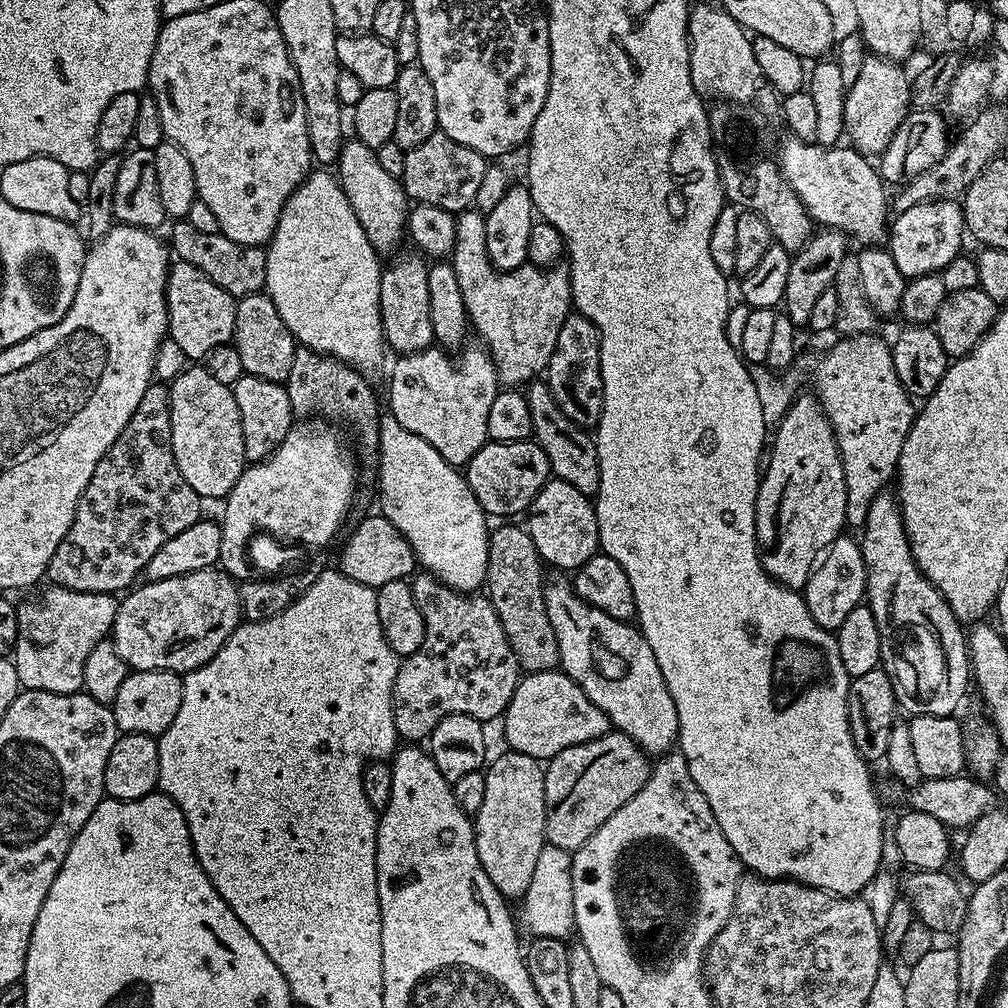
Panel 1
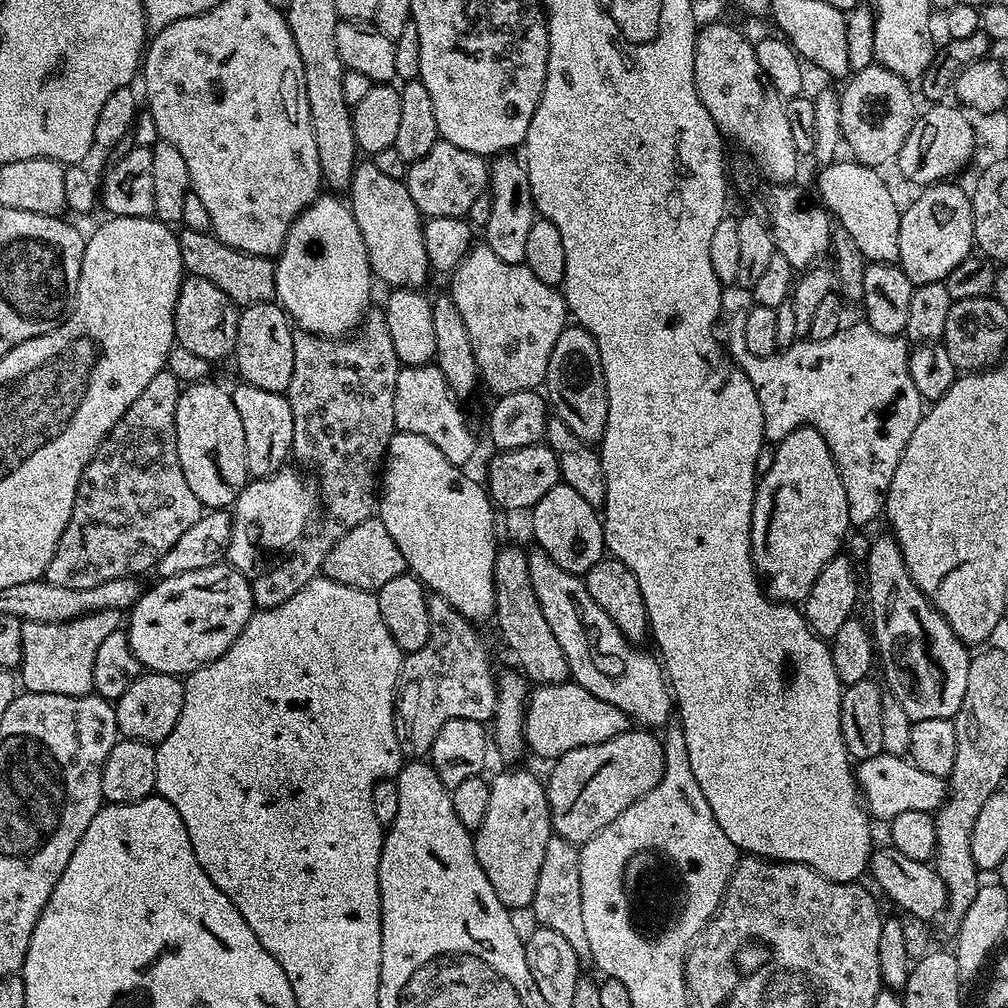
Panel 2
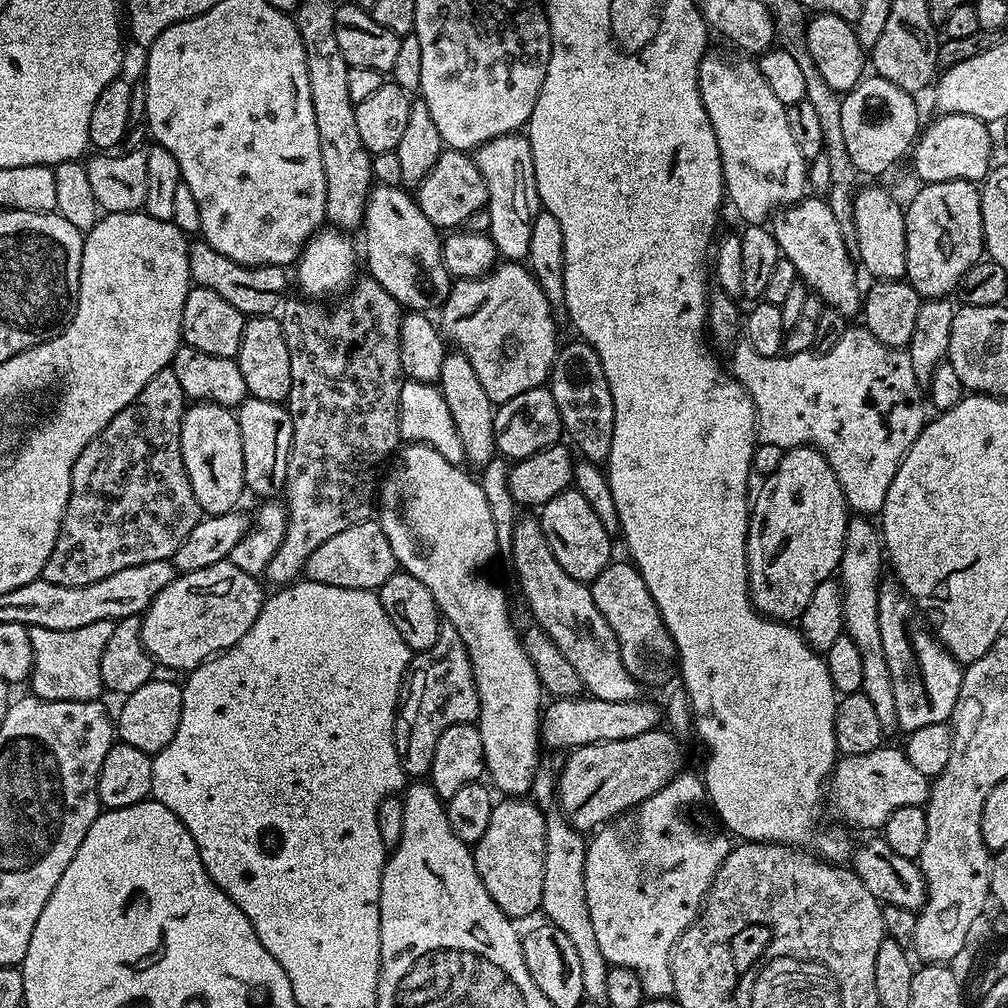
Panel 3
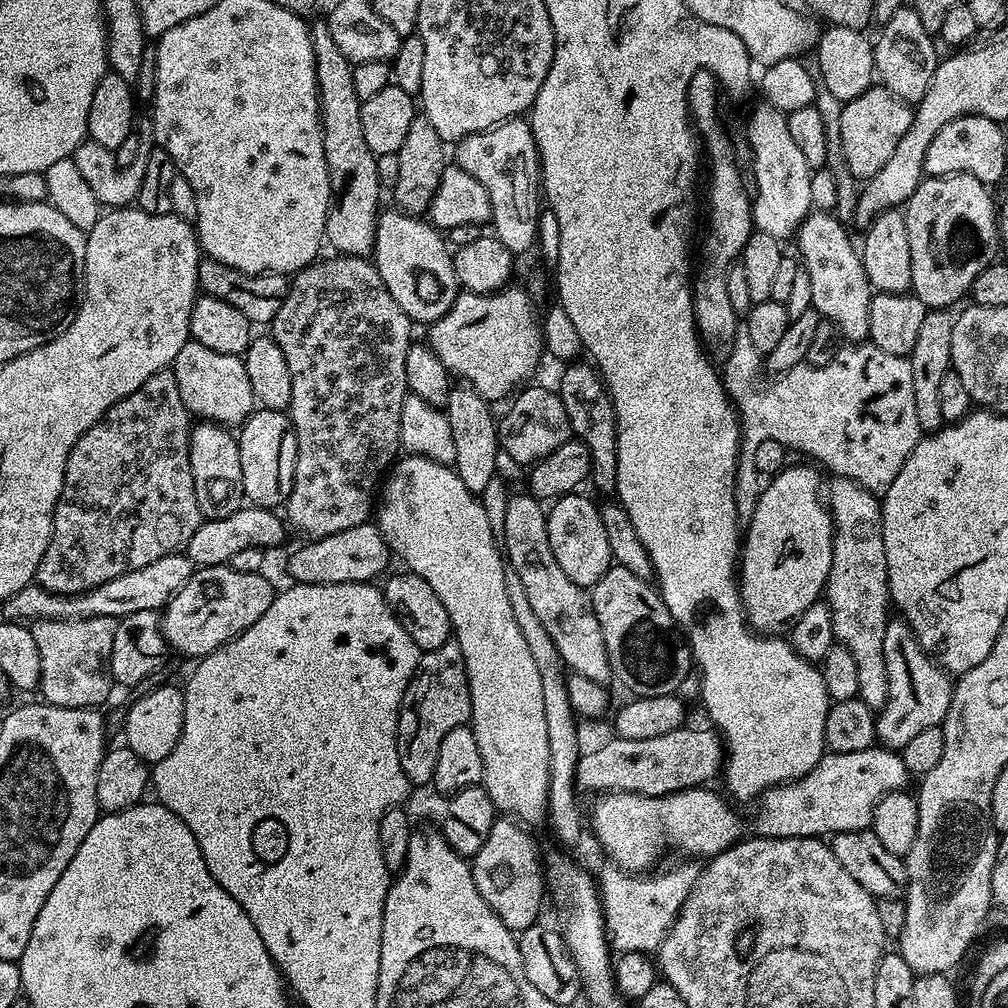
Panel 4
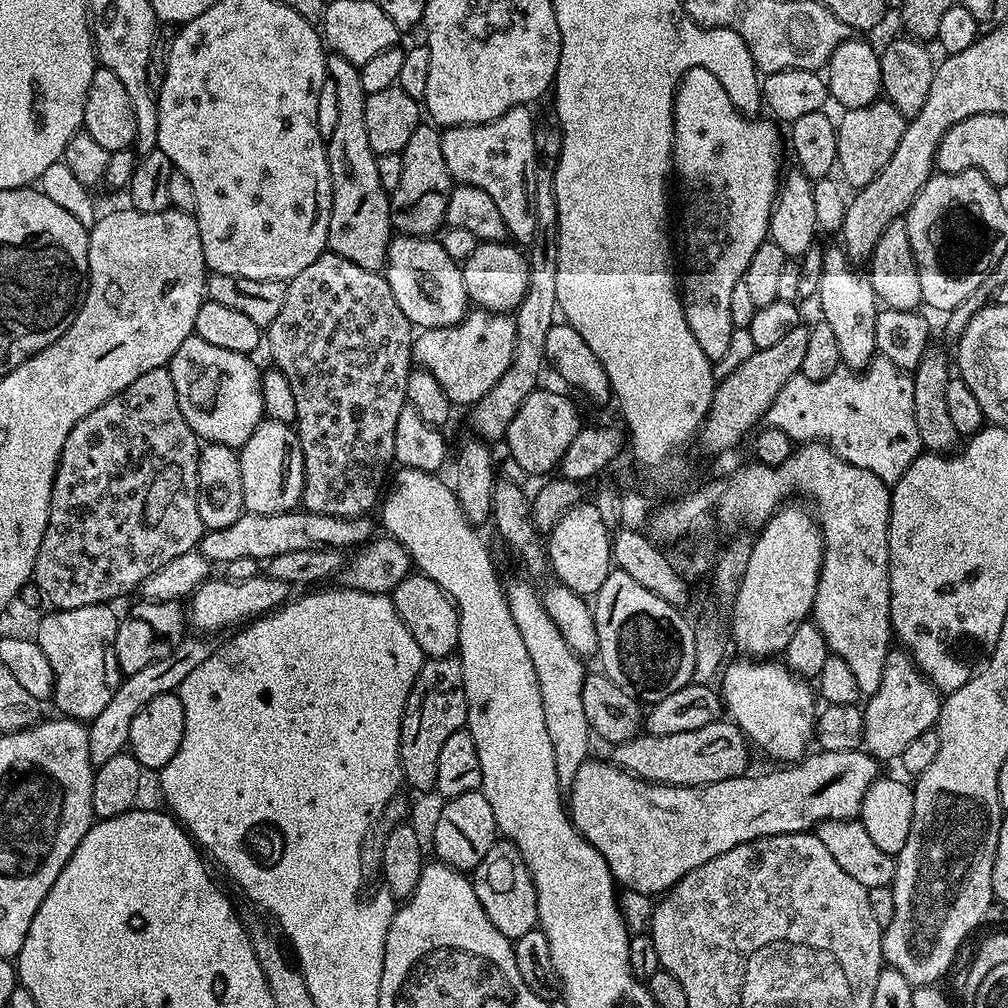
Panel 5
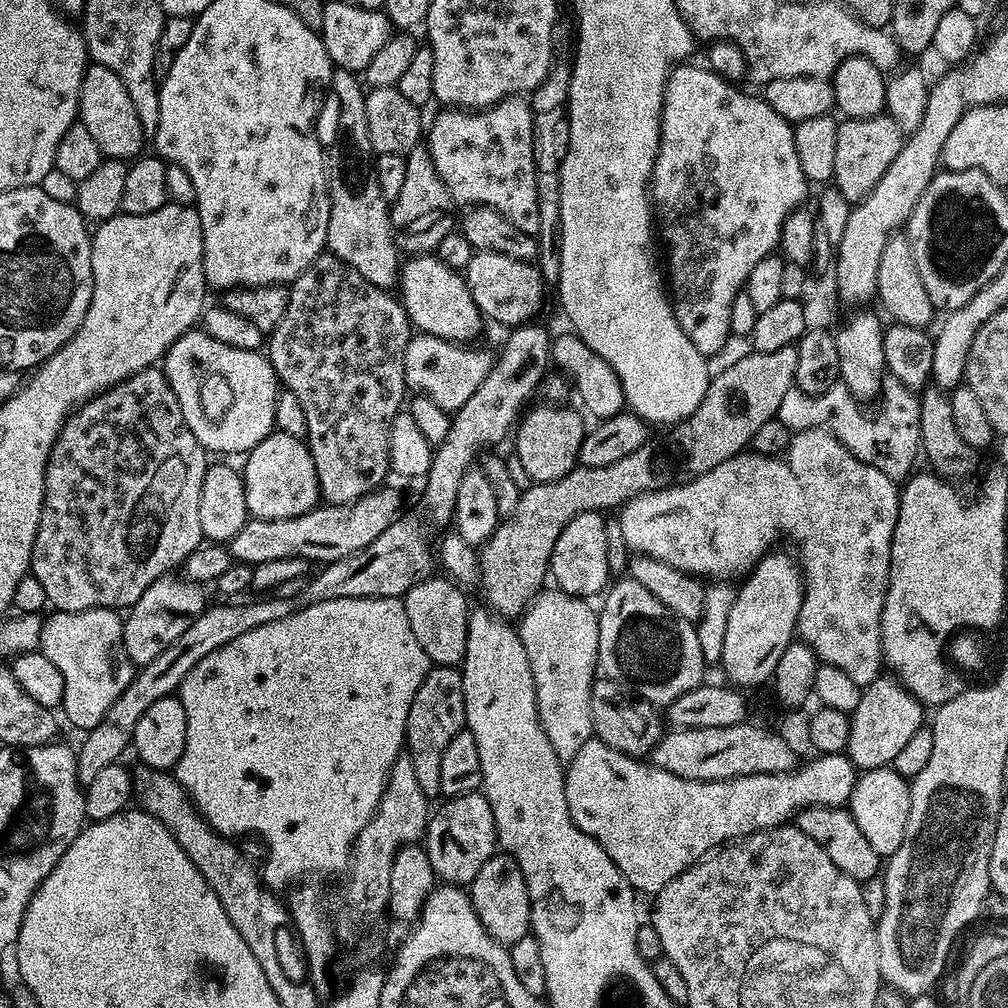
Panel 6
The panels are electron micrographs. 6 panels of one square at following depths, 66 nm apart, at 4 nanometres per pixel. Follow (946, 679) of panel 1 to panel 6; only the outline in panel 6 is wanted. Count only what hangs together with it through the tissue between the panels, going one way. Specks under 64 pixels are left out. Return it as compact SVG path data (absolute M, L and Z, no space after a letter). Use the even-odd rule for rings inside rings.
M881 674L877 680L870 682L870 686L862 689L858 706L850 713L850 742L846 749L848 759L860 770L889 767L892 760L898 758L898 753L906 747L907 740L919 728L925 727L924 712L925 705L921 704L918 698L914 698L914 694L907 692L895 675Z

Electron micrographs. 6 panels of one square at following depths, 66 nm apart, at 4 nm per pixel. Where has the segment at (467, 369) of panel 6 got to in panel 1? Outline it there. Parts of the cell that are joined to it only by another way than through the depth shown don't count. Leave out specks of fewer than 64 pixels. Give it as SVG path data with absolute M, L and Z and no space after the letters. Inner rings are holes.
M465 210L456 218L456 241L452 247L450 263L454 274L458 274L458 286L462 286L462 302L468 311L471 331L480 335L479 343L486 349L496 368L496 377L504 386L524 386L535 381L545 371L558 343L562 322L573 311L572 283L568 269L564 266L537 266L525 262L509 272L501 272L490 262L486 250L485 215L477 210Z

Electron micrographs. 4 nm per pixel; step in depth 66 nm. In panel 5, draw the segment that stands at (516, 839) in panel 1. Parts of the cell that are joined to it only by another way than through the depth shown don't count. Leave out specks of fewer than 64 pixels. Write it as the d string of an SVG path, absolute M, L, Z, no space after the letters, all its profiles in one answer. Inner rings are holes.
M497 842L482 858L482 862L471 873L474 894L478 894L478 902L482 902L482 910L486 910L486 918L494 922L496 929L510 941L522 938L522 934L530 934L530 930L538 924L538 898L536 887L532 881L530 870L518 854L518 850L507 842Z

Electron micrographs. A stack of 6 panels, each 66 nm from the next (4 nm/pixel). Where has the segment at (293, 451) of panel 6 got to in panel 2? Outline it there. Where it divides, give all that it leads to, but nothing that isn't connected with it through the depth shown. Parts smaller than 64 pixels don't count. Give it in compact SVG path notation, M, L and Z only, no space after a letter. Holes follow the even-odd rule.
M243 382L231 389L234 406L242 414L242 431L246 433L246 466L252 478L273 476L289 463L294 438L294 414L287 395L270 390L258 390Z

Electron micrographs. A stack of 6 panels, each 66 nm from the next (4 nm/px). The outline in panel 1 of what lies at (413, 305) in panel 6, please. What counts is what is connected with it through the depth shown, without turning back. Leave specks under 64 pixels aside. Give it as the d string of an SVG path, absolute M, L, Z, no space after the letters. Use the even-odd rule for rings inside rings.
M355 138L345 139L340 158L338 161L338 179L340 188L346 194L346 198L350 202L350 206L354 210L354 214L358 214L358 222L362 222L362 230L366 230L366 238L370 238L370 242L375 246L377 253L392 252L396 248L396 243L406 236L408 227L408 210L410 201L404 193L404 185L394 174L388 173L378 162L376 157L376 149L366 146L361 140Z

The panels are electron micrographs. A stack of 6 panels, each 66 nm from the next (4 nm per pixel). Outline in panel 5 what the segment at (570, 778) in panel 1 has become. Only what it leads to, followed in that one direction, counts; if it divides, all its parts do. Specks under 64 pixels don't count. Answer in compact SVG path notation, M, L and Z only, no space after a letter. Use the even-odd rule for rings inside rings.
M719 718L701 729L686 733L652 736L641 734L625 744L615 745L611 749L611 763L624 768L631 776L639 780L648 780L651 784L673 784L697 788L700 784L713 784L745 775L748 768L750 745L738 725L731 719Z

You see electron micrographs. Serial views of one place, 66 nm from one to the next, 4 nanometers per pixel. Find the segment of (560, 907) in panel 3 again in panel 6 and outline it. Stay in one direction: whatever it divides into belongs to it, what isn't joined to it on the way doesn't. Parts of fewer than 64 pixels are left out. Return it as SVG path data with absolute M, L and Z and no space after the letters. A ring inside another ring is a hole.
M552 586L547 590L537 592L535 600L528 605L528 608L524 611L524 615L519 617L518 620L520 641L522 642L522 646L526 646L526 658L530 658L530 670L534 674L538 718L542 722L542 730L546 730L546 738L550 738L550 746L554 746L554 754L558 754L561 762L572 760L574 754L578 754L578 750L582 750L582 746L586 746L586 742L593 739L594 736L592 731L592 683L598 679L598 665L600 662L600 655L598 654L598 626L600 625L600 617L597 609L595 607L591 608L588 604L591 603L587 599L571 596L565 592L561 592L559 588Z

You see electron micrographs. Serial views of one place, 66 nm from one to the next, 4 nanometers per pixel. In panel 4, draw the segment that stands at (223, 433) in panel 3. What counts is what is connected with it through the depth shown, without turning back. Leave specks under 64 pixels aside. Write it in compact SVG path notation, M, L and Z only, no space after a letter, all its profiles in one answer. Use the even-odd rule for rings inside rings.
M200 422L191 429L190 470L194 474L194 494L198 498L201 517L217 520L234 514L245 503L242 486L240 442L223 424Z

